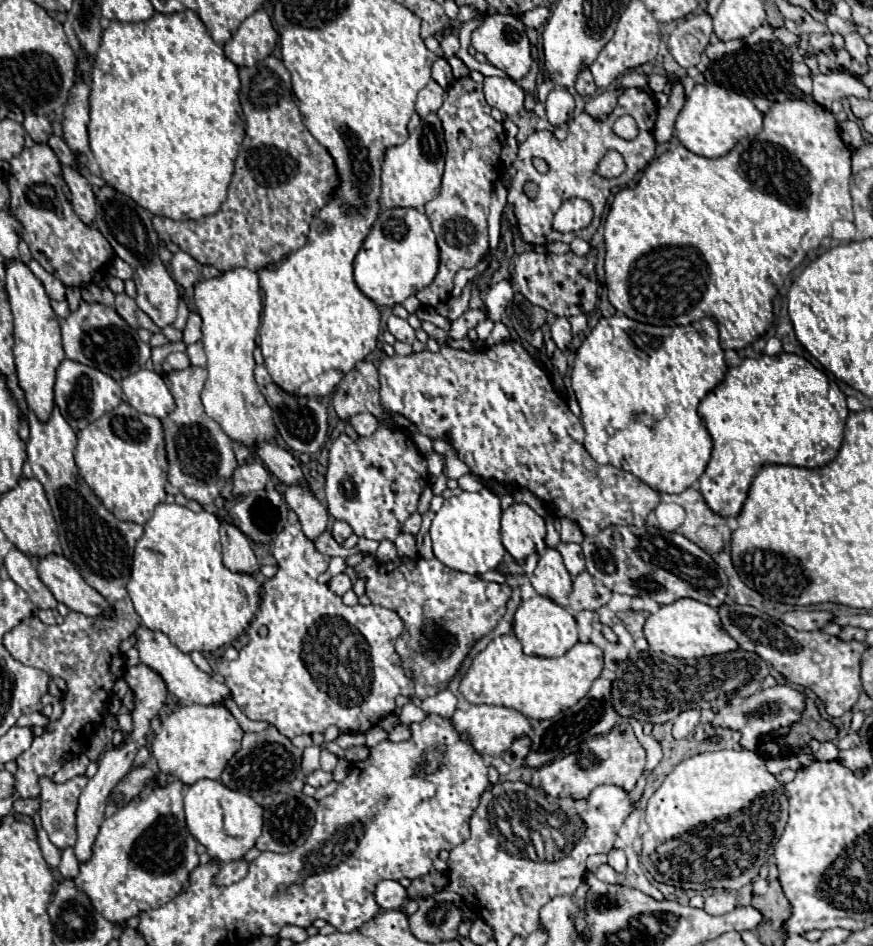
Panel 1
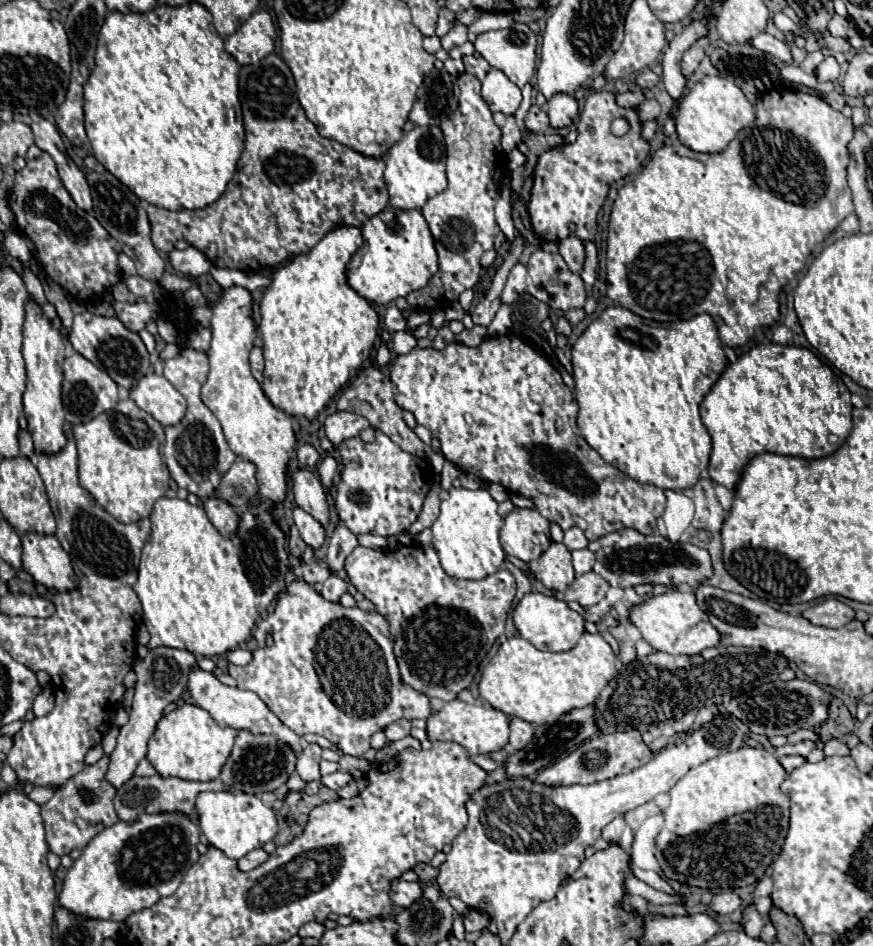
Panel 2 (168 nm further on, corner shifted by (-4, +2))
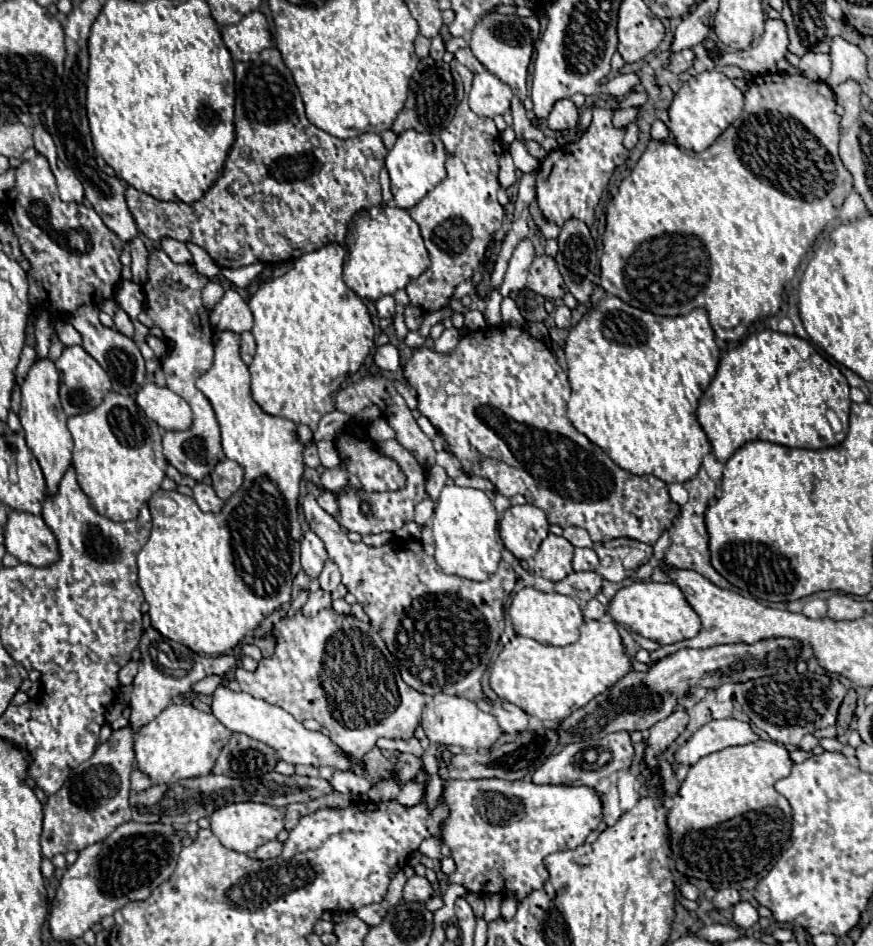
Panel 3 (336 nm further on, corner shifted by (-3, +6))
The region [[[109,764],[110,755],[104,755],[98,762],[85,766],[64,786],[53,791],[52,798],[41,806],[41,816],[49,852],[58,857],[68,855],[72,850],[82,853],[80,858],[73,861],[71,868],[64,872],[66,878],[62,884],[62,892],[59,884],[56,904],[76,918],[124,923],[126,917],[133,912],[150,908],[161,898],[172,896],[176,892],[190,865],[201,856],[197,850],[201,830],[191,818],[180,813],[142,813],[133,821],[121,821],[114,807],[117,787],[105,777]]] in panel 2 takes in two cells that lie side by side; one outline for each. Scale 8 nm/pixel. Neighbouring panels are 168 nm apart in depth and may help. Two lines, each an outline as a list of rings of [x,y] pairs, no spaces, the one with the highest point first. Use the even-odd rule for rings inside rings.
[[[104,755],[98,762],[85,766],[64,786],[53,791],[52,798],[41,806],[46,842],[49,852],[54,853],[55,856],[63,857],[70,854],[72,850],[82,851],[88,842],[104,828],[121,821],[114,807],[117,787],[110,784],[105,777],[109,764],[110,755]]]
[[[142,813],[133,821],[118,821],[94,836],[82,849],[80,858],[73,861],[71,868],[64,872],[66,878],[62,892],[59,884],[56,904],[76,918],[124,923],[126,917],[133,912],[150,908],[161,898],[172,896],[176,892],[190,865],[201,856],[197,850],[200,835],[199,825],[180,813]]]

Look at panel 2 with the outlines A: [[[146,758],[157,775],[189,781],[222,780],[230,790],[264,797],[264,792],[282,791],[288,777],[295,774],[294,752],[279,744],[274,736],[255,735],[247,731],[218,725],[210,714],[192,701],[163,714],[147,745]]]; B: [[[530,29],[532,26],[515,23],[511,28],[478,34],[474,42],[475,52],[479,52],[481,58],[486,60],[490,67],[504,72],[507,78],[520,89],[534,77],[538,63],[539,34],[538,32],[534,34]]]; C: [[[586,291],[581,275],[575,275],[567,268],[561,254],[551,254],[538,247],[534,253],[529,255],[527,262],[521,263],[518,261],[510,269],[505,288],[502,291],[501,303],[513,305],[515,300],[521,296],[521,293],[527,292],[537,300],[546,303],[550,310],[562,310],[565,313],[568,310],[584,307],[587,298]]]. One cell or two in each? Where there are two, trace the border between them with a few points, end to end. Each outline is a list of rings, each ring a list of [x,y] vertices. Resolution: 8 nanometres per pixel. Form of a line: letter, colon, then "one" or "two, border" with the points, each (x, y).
A: two, border (238, 731), (234, 737), (229, 754), (218, 774), (219, 777)
B: one
C: two, border (526, 262), (526, 277), (526, 291)

